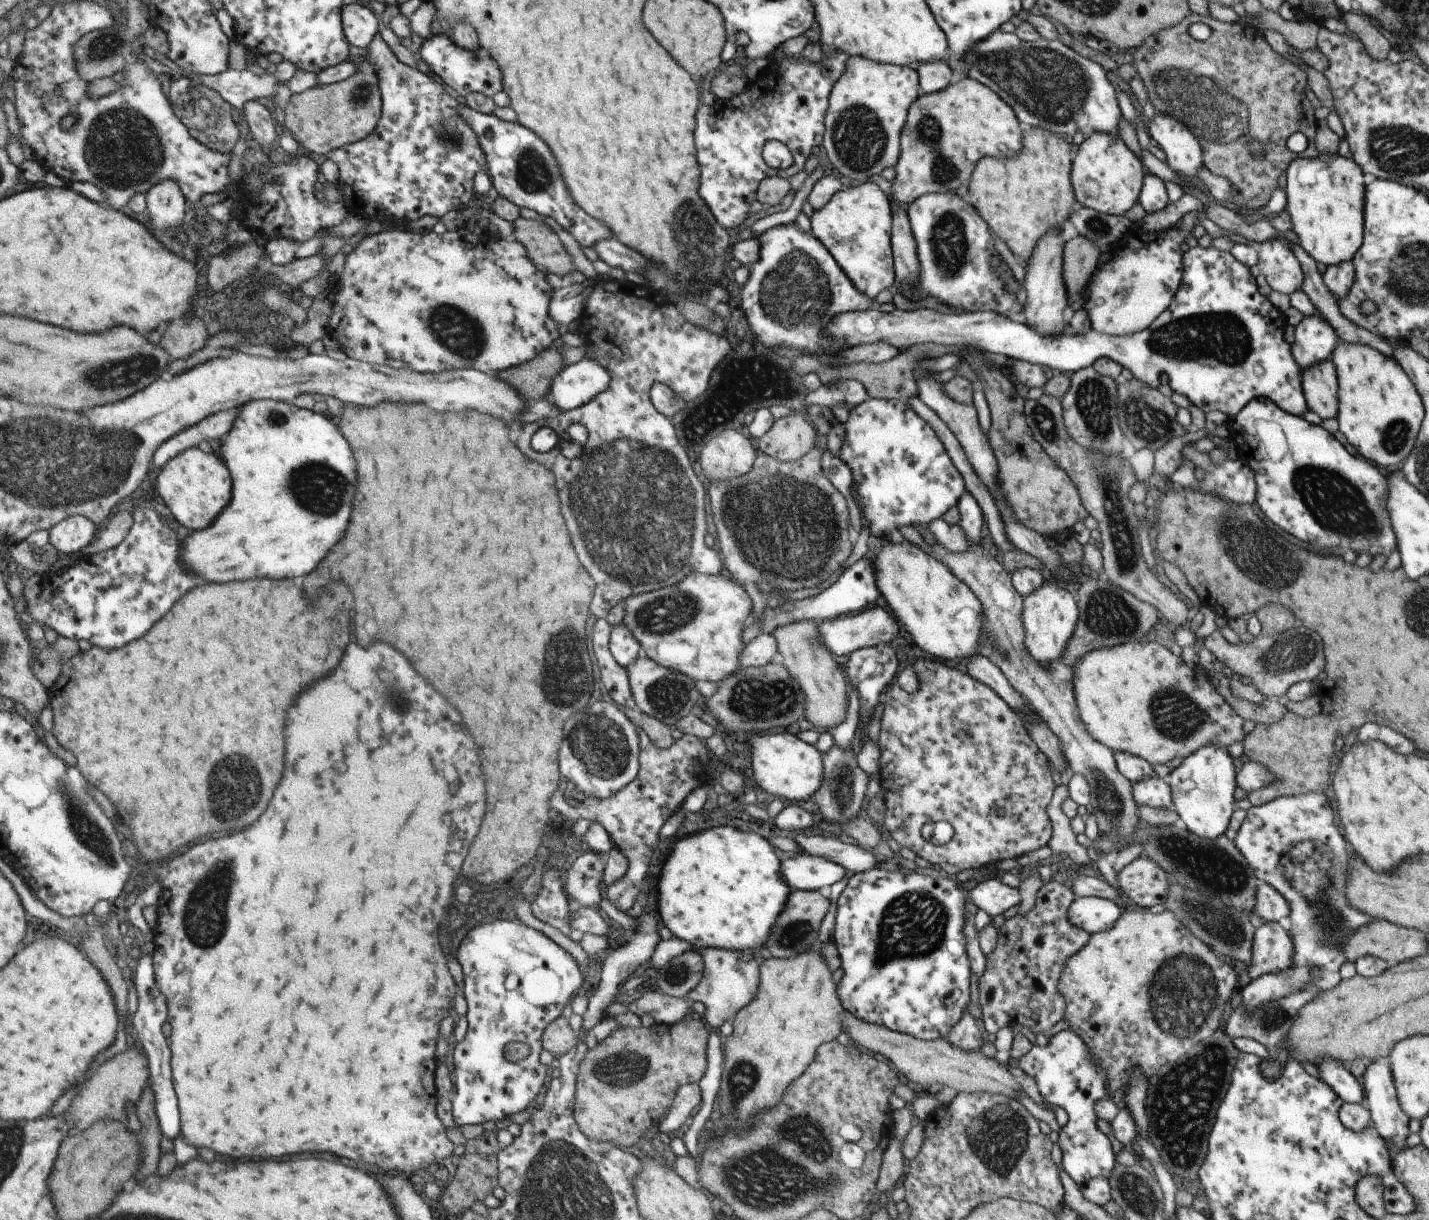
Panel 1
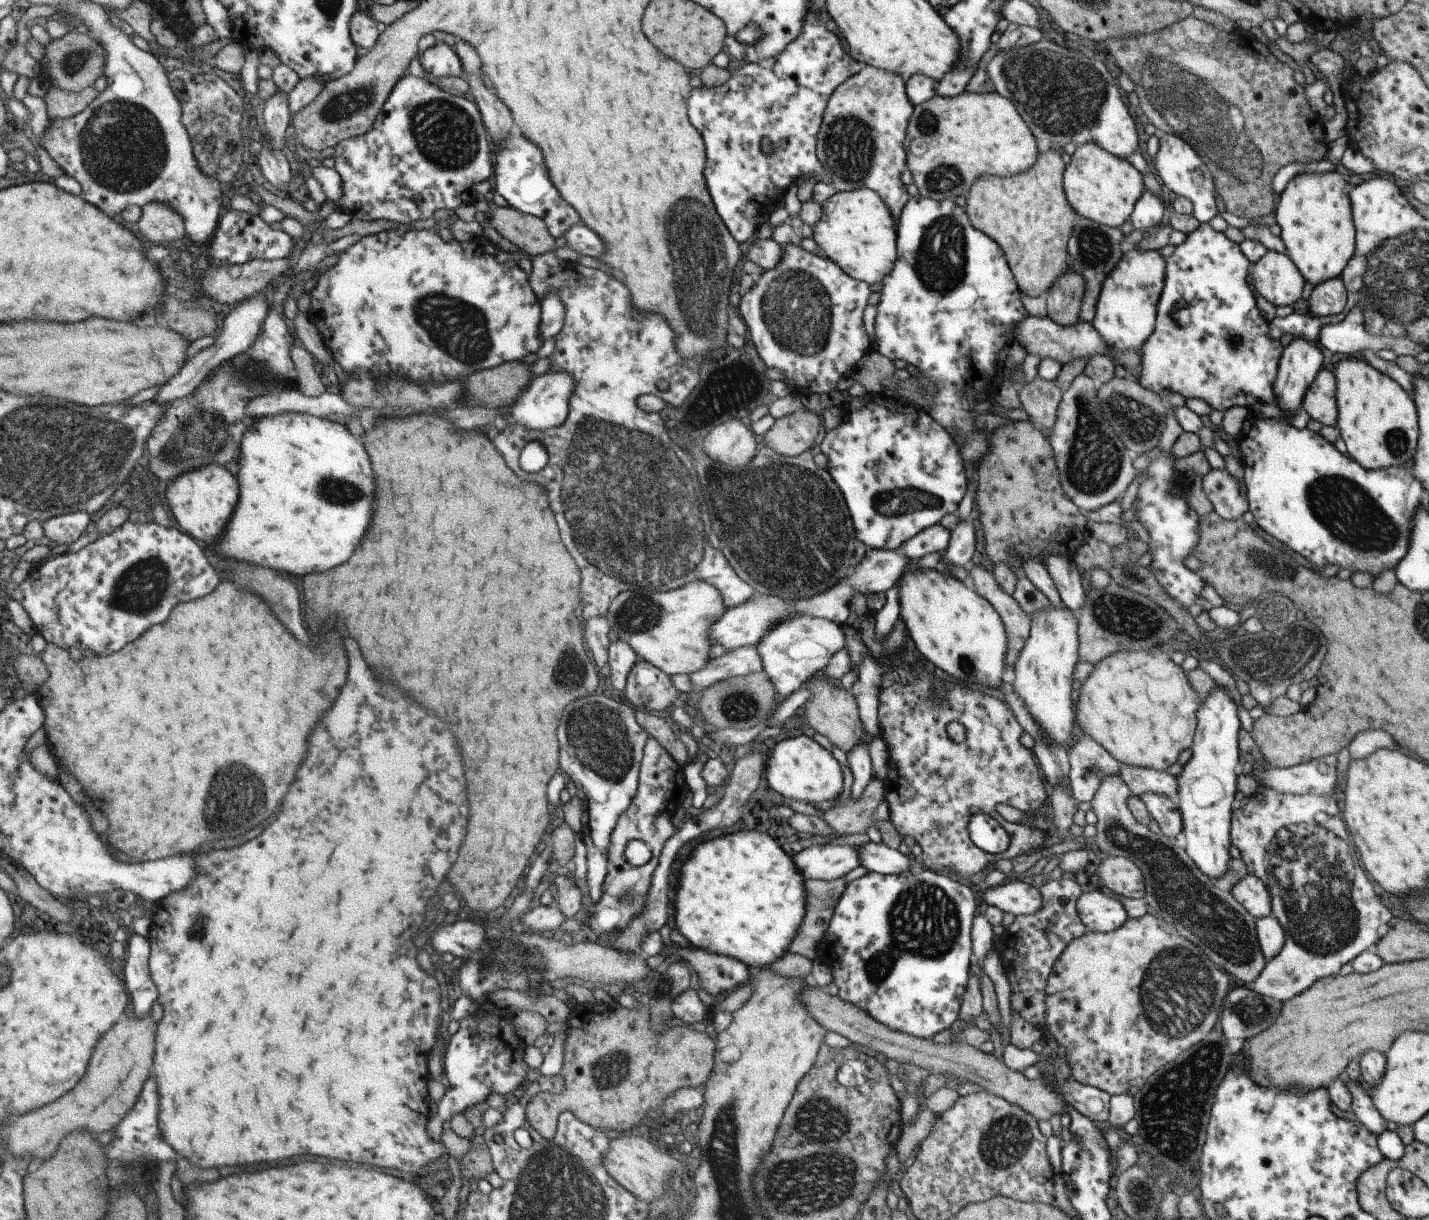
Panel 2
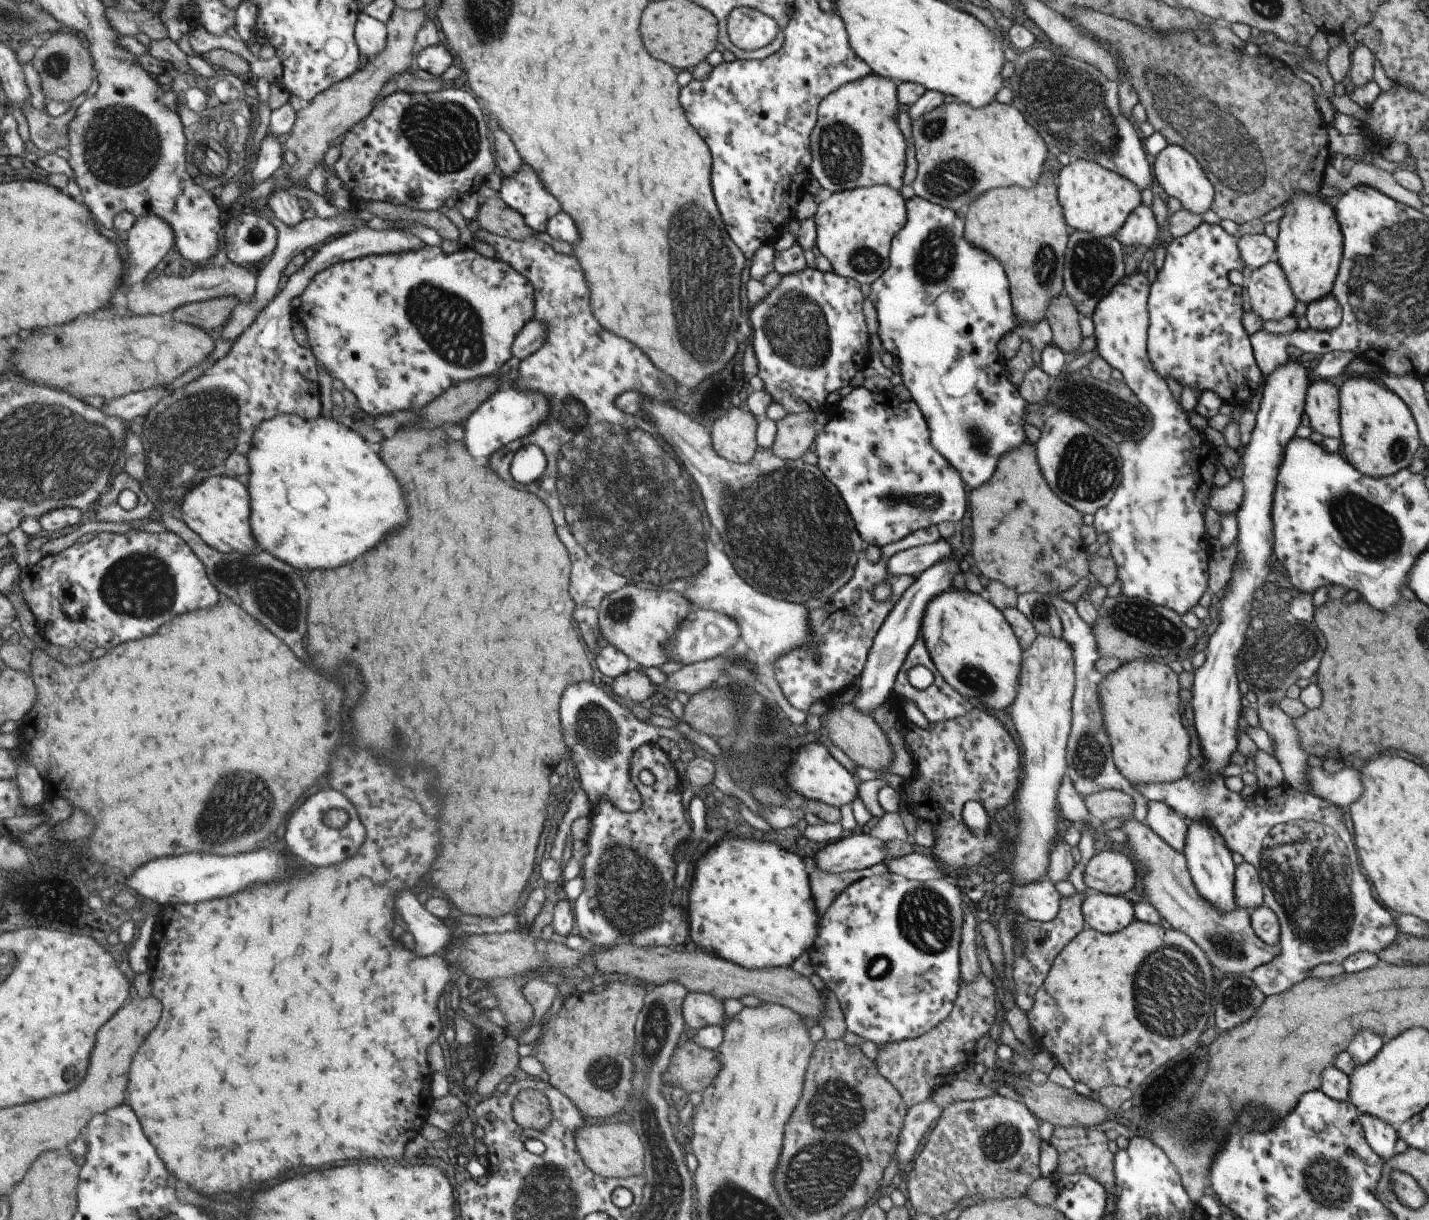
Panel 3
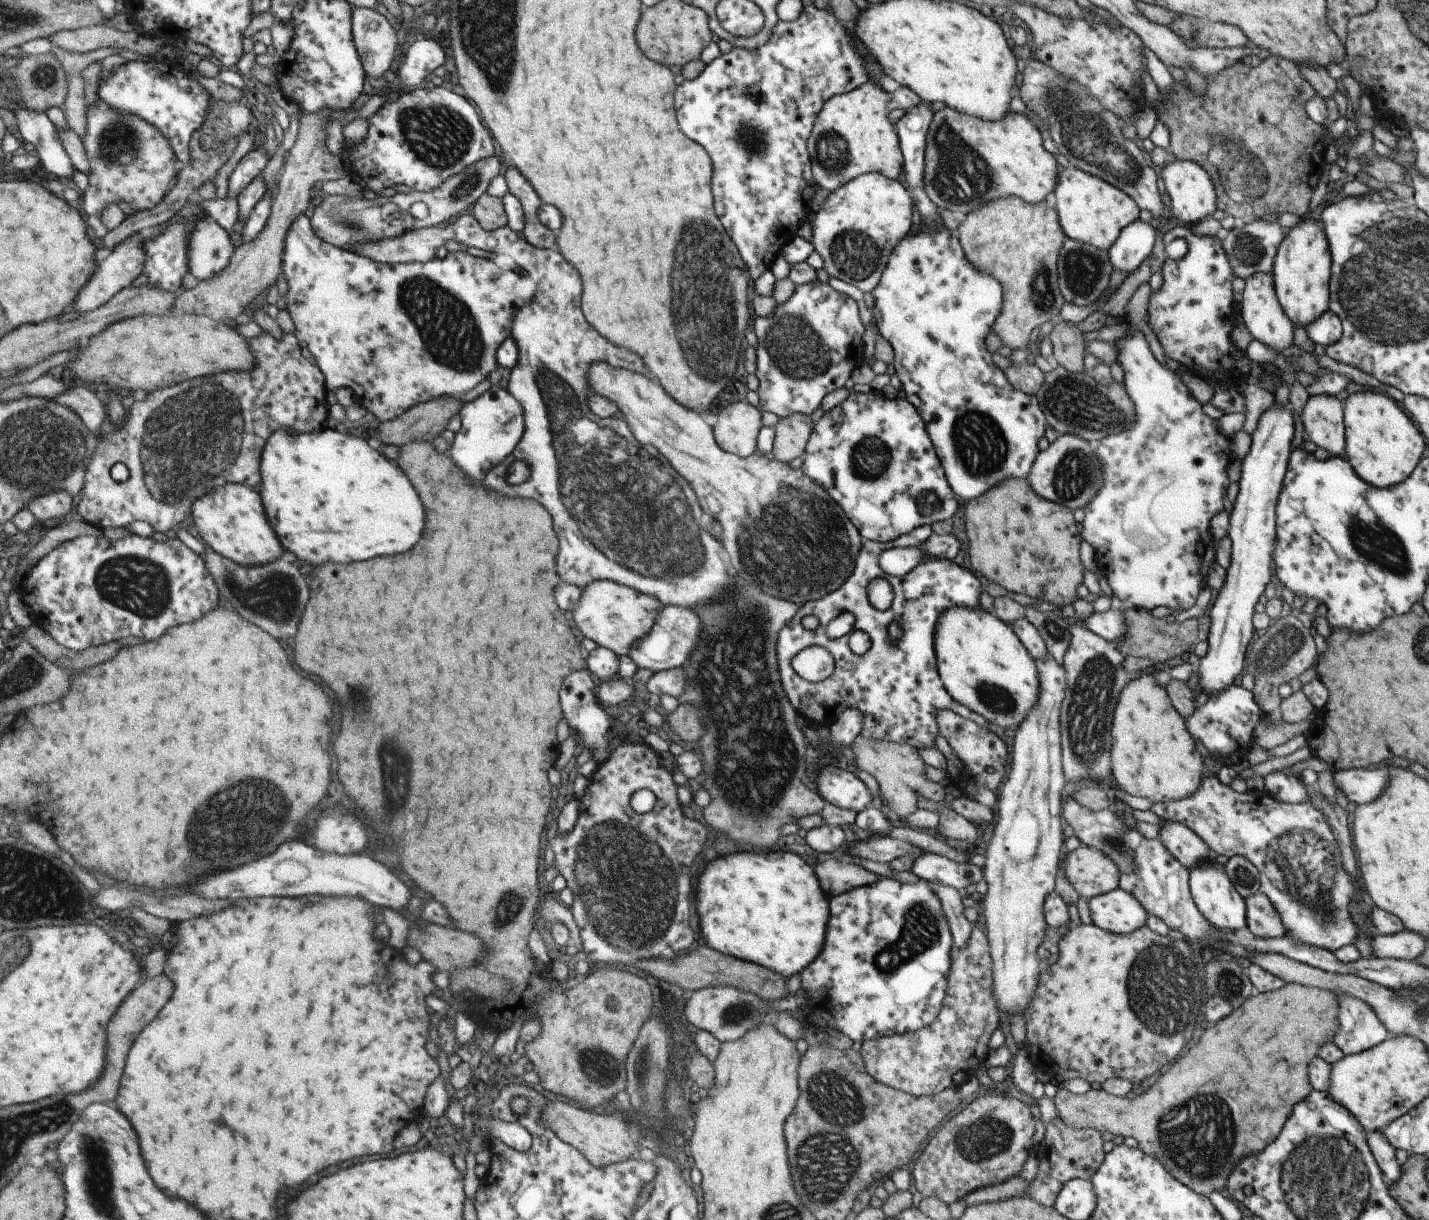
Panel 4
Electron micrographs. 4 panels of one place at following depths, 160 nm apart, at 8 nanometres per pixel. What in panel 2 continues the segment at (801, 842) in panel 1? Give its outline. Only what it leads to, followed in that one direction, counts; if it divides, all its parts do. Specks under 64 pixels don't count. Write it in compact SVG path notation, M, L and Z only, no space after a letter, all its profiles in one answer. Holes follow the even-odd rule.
M871 841L859 845L856 848L859 866L867 871L873 871L882 875L897 874L901 871L909 871L909 858L903 849L889 848L883 843Z

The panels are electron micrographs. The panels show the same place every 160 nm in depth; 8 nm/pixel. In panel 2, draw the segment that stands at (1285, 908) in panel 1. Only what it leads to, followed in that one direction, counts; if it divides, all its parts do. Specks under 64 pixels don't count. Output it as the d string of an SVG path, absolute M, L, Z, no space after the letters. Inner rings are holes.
M1246 874L1229 893L1255 920L1271 915L1269 893L1256 876Z

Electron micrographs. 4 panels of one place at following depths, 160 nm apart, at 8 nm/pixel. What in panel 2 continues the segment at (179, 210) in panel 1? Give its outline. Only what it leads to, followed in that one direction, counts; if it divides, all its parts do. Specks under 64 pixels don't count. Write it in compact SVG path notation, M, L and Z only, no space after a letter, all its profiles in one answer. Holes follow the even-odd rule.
M153 201L143 208L138 228L150 242L163 246L182 247L187 240L183 216L171 205Z

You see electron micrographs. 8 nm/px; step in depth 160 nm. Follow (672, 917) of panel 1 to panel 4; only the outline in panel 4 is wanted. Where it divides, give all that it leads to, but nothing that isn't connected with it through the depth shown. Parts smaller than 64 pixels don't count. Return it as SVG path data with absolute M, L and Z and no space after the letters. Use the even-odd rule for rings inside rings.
M772 849L717 856L703 868L697 880L695 910L699 934L704 944L717 952L758 964L788 978L805 968L822 949L829 899L823 894L811 867L795 853Z

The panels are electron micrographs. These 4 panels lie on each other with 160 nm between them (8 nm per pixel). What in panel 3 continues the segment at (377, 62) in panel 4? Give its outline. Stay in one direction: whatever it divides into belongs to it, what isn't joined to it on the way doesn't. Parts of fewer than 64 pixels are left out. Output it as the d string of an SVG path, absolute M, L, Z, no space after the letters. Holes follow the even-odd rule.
M362 12L356 24L356 39L363 56L372 58L387 44L388 25Z

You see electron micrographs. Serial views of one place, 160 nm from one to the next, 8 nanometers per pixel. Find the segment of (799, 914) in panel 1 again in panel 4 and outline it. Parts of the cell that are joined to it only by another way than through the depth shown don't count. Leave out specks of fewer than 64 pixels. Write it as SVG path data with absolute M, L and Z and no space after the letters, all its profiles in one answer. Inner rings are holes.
M837 854L816 864L813 872L817 877L819 888L829 898L852 888L874 883L879 878L860 865L840 860Z

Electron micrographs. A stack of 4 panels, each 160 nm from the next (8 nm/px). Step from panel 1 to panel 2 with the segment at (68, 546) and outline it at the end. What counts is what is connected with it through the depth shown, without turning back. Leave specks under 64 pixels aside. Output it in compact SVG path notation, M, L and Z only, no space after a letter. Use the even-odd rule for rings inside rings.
M75 509L71 513L49 519L44 525L46 536L57 544L73 544L83 534L87 534L87 526L91 515L83 509Z

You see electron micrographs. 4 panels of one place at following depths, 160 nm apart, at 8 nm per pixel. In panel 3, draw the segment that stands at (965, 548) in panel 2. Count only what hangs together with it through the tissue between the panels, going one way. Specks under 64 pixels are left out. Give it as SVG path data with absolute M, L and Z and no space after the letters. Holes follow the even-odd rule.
M951 554L951 557L942 558L938 563L932 564L916 575L913 582L903 591L891 612L881 623L879 630L873 637L872 645L866 652L864 667L859 674L861 679L859 694L851 700L855 708L858 708L861 712L871 714L873 709L888 700L899 667L908 650L913 646L915 639L919 636L920 620L926 602L933 595L949 589L953 577L959 572L961 572L959 565L957 565L957 561Z

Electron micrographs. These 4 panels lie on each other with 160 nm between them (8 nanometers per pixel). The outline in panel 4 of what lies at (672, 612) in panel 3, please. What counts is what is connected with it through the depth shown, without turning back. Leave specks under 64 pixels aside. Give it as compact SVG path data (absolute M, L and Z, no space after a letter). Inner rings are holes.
M598 580L579 590L580 599L571 608L579 632L597 645L611 649L616 655L627 656L630 646L650 631L659 611L665 606L655 597L614 581Z

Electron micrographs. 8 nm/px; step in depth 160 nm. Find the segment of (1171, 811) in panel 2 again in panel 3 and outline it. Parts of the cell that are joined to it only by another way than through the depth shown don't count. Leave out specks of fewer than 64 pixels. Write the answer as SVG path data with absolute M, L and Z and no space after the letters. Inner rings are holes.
M1149 801L1146 804L1147 826L1171 848L1181 852L1185 842L1186 822L1163 801Z

